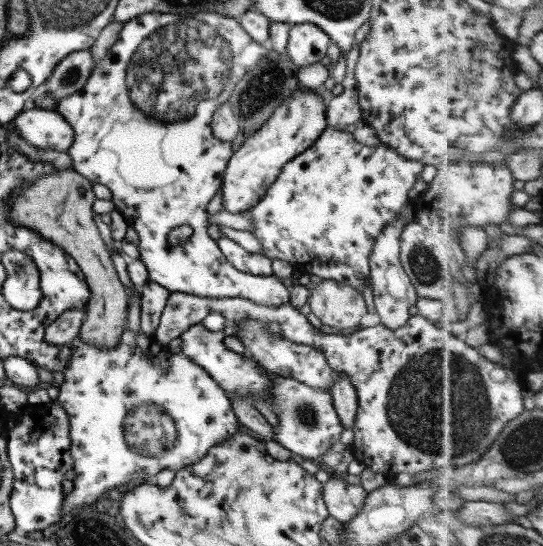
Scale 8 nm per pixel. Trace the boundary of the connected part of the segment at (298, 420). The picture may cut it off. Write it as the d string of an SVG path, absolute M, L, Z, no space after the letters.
M268 370L266 376L272 380L268 389L268 404L272 414L278 418L278 425L272 427L275 442L303 459L312 460L326 454L328 448L338 442L343 429L333 408L330 391L312 389L294 377L284 377Z

